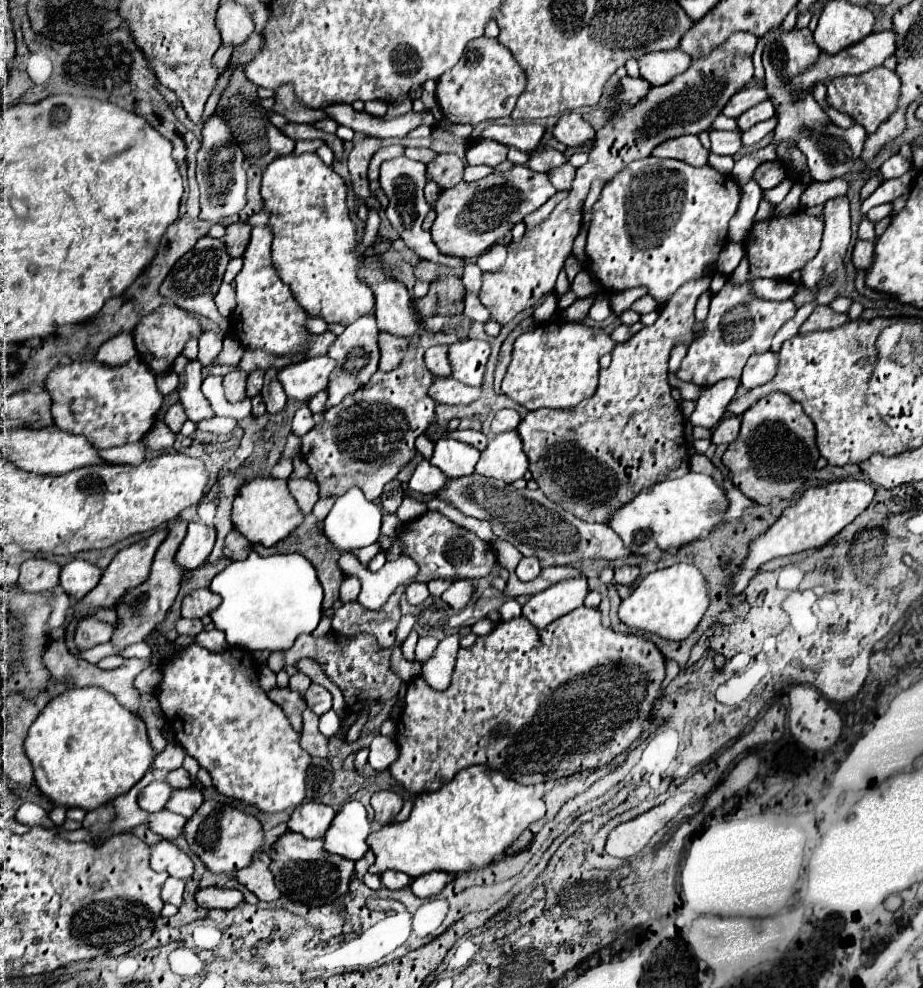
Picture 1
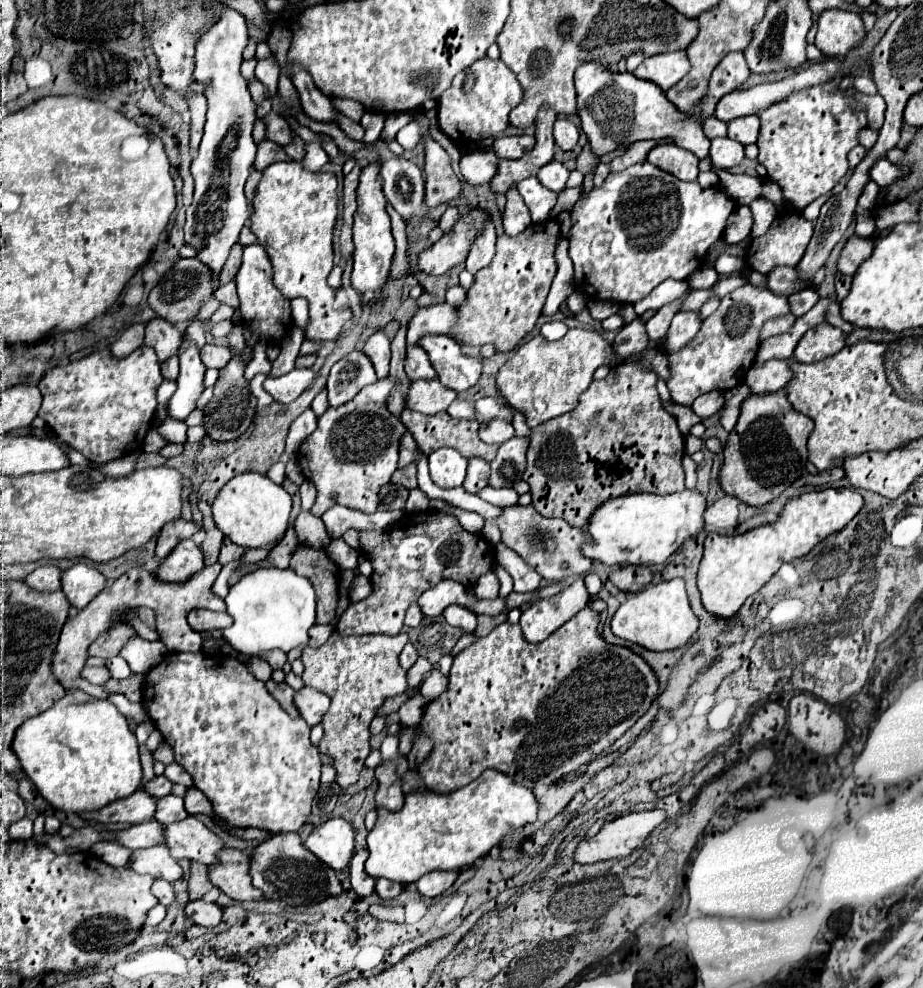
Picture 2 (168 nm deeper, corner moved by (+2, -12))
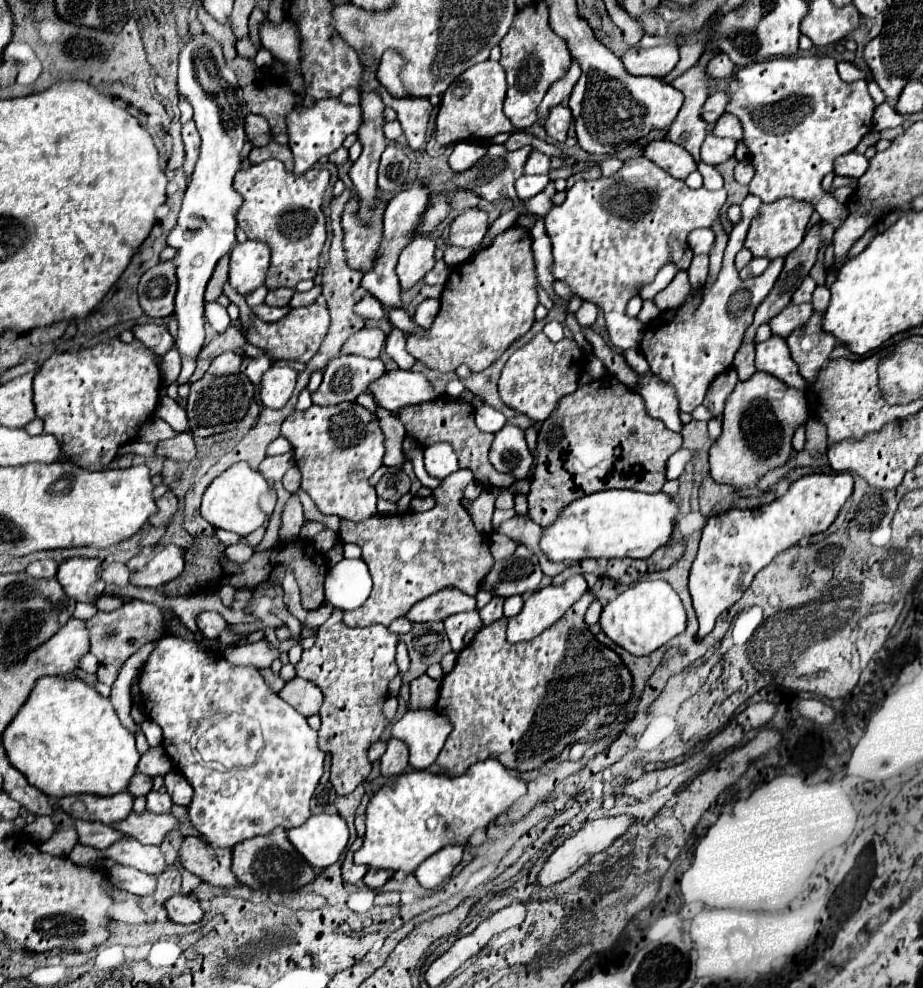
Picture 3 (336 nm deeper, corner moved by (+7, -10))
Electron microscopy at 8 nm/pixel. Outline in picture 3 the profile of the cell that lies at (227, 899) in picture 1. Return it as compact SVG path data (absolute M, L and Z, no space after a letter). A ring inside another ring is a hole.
M174 895L166 901L168 917L174 923L198 923L204 917L204 911L198 905L198 899L192 895Z

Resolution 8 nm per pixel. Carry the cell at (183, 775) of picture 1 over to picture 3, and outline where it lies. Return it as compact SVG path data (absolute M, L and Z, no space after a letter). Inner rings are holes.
M136 773L128 785L128 793L132 793L134 797L140 797L140 795L148 795L150 791L152 791L152 777Z

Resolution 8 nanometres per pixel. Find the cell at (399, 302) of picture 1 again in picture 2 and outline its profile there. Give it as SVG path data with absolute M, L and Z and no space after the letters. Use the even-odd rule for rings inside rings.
M369 163L361 169L361 179L357 187L357 215L353 225L353 241L355 241L355 253L353 253L353 273L351 273L351 287L359 293L373 291L375 295L381 295L381 289L385 285L391 259L395 253L395 243L391 235L391 221L385 211L387 199L383 195L383 183L379 175L381 163Z

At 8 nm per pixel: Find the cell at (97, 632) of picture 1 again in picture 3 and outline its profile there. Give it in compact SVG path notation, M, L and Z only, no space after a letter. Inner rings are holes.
M132 599L112 613L98 611L86 625L90 629L90 653L96 655L98 663L110 663L120 667L146 641L160 637L160 625L164 625L164 617L156 605L144 603L140 599Z

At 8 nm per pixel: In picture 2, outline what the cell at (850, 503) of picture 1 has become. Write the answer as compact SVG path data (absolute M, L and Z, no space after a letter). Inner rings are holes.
M827 487L789 499L773 523L759 525L741 535L707 535L705 553L697 575L703 607L715 619L733 617L745 599L757 593L783 563L807 555L827 535L841 531L859 513L861 507L863 497L859 491L849 487Z

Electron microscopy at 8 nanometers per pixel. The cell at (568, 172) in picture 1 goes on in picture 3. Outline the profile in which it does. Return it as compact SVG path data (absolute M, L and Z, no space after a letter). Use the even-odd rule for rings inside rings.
M532 151L532 157L528 157L524 171L528 175L550 175L550 157L540 151Z

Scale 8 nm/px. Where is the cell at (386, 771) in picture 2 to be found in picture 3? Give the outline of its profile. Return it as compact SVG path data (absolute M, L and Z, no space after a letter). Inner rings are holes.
M390 739L386 753L380 759L382 777L402 775L406 771L406 767L408 767L408 747L398 739Z

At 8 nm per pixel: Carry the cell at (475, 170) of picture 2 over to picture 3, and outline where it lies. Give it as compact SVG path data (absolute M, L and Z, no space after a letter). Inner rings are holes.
M456 143L448 163L450 163L452 171L462 173L462 171L468 171L470 167L474 167L484 155L486 155L486 147L470 145L470 143Z

